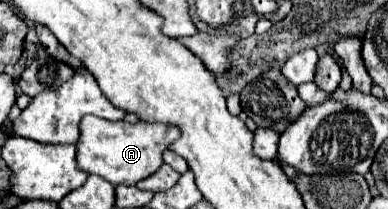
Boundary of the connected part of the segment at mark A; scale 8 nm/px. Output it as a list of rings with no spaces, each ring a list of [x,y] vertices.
[[[86,116],[80,120],[80,138],[76,142],[76,162],[86,174],[96,174],[114,186],[126,184],[132,186],[140,178],[146,178],[162,166],[162,150],[178,138],[178,128],[166,124],[128,124],[128,122],[110,122],[98,116]]]

